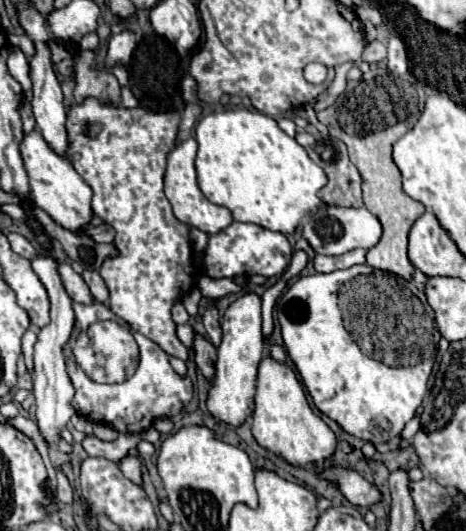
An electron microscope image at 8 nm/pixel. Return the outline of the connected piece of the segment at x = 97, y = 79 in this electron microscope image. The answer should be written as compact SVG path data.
M83 51L75 57L77 63L77 87L73 91L75 103L83 103L87 97L99 99L101 103L115 105L121 101L121 89L113 73L109 71L93 71L93 53Z

